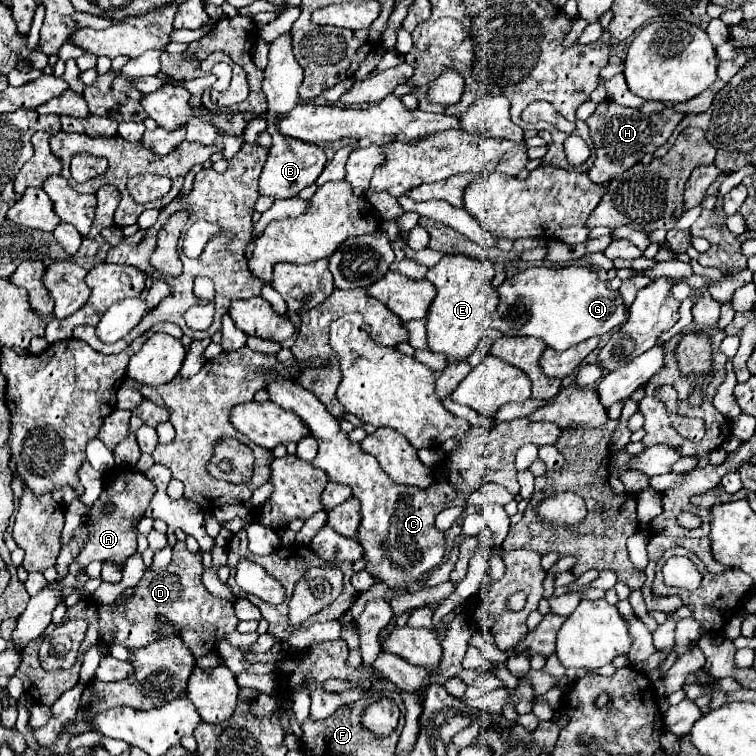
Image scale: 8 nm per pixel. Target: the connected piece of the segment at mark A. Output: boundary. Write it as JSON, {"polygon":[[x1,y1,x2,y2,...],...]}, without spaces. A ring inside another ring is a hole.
{"polygon":[[116,470,110,476,110,480,104,484,100,498,94,502,94,506,88,512,88,520,90,520,88,540,86,540,82,552,76,556,75,561,85,569,88,564,94,561,124,562,128,556,132,556,136,552,136,534,132,530,132,520,136,520,144,514,154,492,156,492,156,486,144,474],[106,504,114,506,114,510,110,514,104,512]]}

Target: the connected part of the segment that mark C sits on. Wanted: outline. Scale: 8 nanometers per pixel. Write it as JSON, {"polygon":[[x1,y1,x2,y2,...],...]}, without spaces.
{"polygon":[[272,374,268,376,266,392,272,402,298,414,300,420,308,426,310,434,318,440,318,456,312,460,314,468,322,468,330,480,350,486,354,496,360,500,362,520,356,540,364,548,366,572,370,572,376,582,384,582,390,590,406,590,412,584,422,582,428,572,442,564,446,556,446,538,444,532,434,524,436,514,450,506,466,508,470,494,488,482,496,482,518,496,520,484,516,478,518,470,514,466,516,450,524,444,554,444,560,432,556,424,532,422,528,418,516,418,498,424,490,432,470,428,460,448,452,450,446,460,442,460,438,474,434,474,434,482,428,488,398,486,386,476,374,456,362,452,358,444,348,440,348,436,340,430,338,420,330,416,326,408,322,408,312,392,300,388,296,380]]}

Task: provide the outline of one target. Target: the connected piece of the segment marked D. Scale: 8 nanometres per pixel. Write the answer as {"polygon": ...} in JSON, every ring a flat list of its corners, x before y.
{"polygon":[[176,542,174,556,164,570,146,570,142,580,134,586,134,594,118,604,98,604,98,624,102,640,106,644,120,644,124,648,140,648,154,640,156,620,162,618,180,632,186,648,190,648,194,660,216,652,216,644,236,632,238,618,234,604,212,596,202,584,202,552,190,552,184,542]]}

